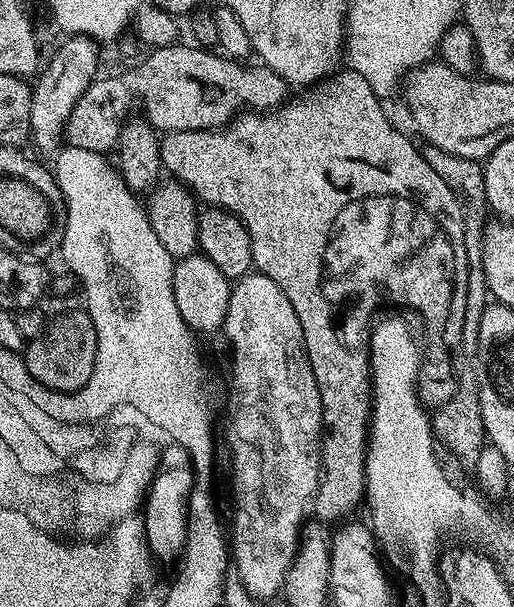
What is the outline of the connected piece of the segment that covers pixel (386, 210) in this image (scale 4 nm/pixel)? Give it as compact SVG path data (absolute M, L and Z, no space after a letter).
M349 68L337 69L336 73L325 78L323 82L313 85L311 89L304 94L301 98L285 101L275 109L271 109L267 112L240 112L236 114L234 118L226 126L219 129L209 130L188 130L188 131L174 131L172 133L165 133L160 141L160 156L161 164L165 171L172 174L171 177L192 191L197 199L201 203L207 204L212 208L219 208L221 210L228 210L236 218L242 220L242 224L248 230L248 235L252 241L252 265L257 271L266 276L270 276L270 280L274 280L274 284L278 284L278 288L282 288L282 292L286 292L286 300L290 300L290 304L294 308L294 313L298 315L298 324L302 324L302 336L304 337L304 343L306 344L306 352L308 353L308 359L310 360L310 368L314 368L314 380L318 380L318 396L322 396L322 416L324 421L322 423L322 441L320 443L320 488L316 492L314 499L313 515L315 519L323 525L330 526L340 521L349 519L356 510L356 505L361 505L362 499L365 497L366 491L364 489L364 455L368 453L368 431L370 429L370 415L372 413L372 379L370 377L370 339L368 340L368 325L373 322L377 317L376 314L376 282L397 302L400 306L409 306L412 310L417 310L421 314L424 320L424 330L428 333L428 347L425 345L422 350L422 361L420 363L420 380L418 383L418 393L420 395L420 401L427 404L429 407L438 408L446 400L450 400L450 396L454 396L454 388L456 387L456 380L458 377L458 371L461 369L462 363L460 363L460 353L464 350L464 337L466 337L466 331L464 328L464 321L466 320L466 276L468 275L468 261L466 260L466 244L464 243L464 225L462 224L462 202L461 199L457 198L453 194L451 188L446 184L446 180L442 180L442 176L438 176L438 172L434 172L434 168L430 164L426 164L424 155L421 147L415 146L398 127L392 126L390 119L384 115L384 102L382 98L377 95L373 88L370 88L370 84L366 82L365 77L360 76L358 72Z

